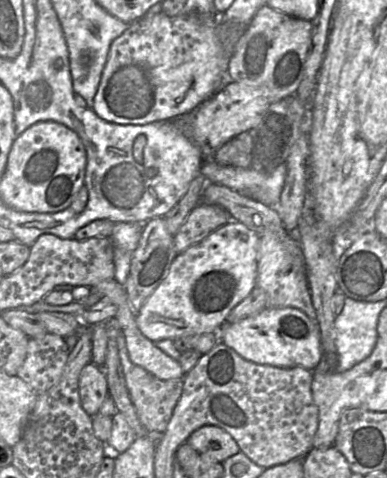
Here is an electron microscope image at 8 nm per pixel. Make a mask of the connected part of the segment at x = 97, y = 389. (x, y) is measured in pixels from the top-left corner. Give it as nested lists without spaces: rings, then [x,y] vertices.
[[[94,363],[85,365],[79,377],[79,395],[83,409],[91,417],[99,413],[108,394],[106,376],[101,367]]]

